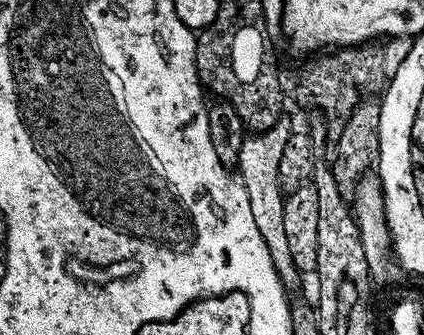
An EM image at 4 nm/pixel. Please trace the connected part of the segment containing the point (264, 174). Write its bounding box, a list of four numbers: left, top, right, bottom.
[236,118,300,286]

